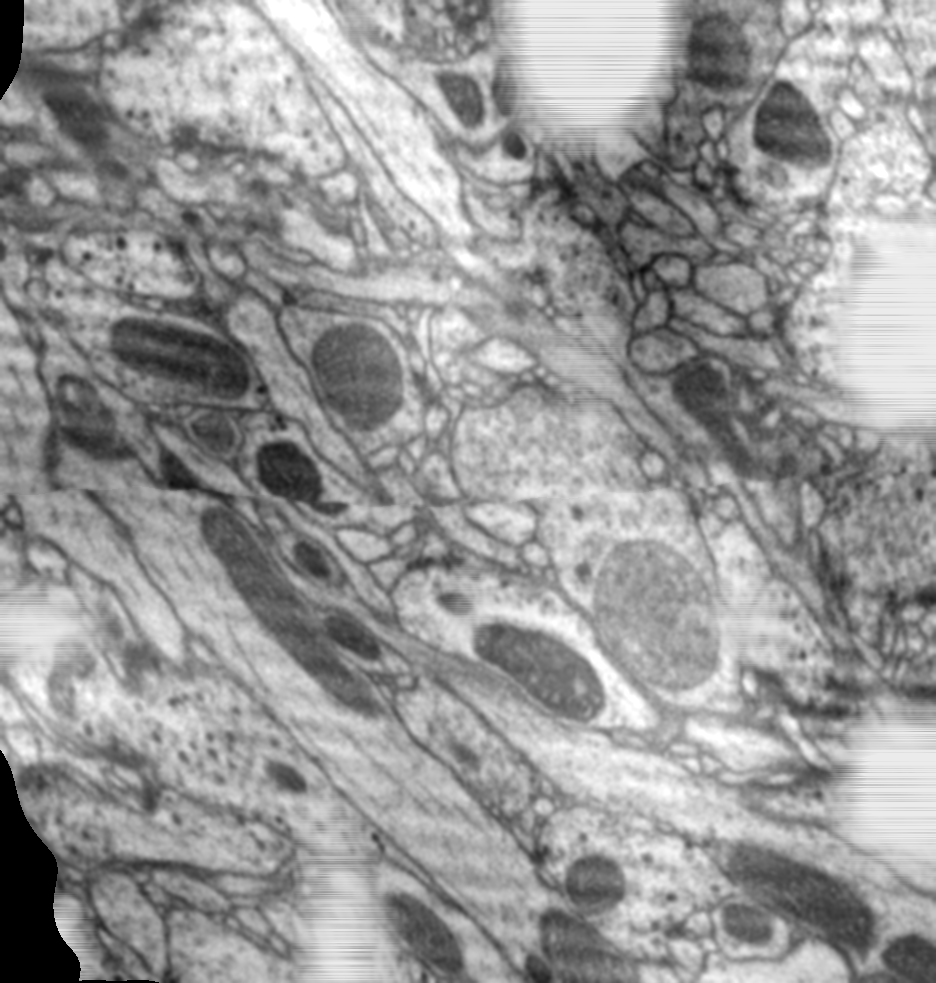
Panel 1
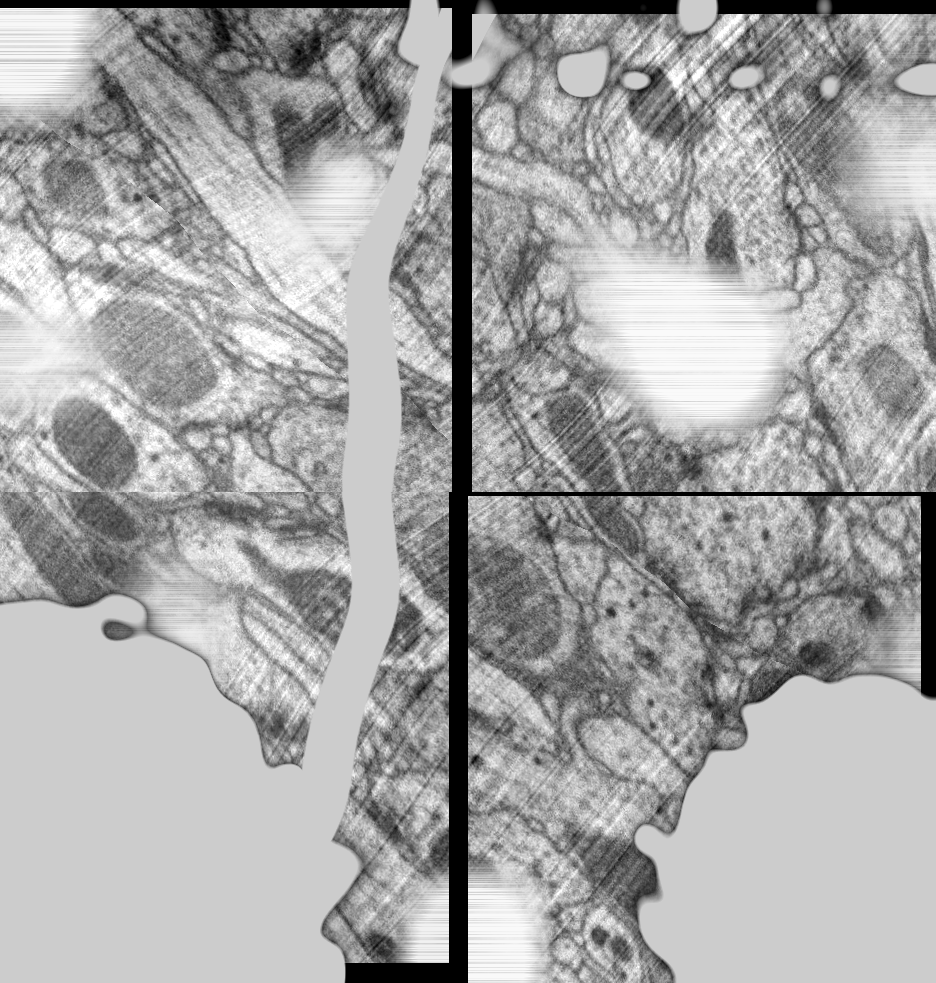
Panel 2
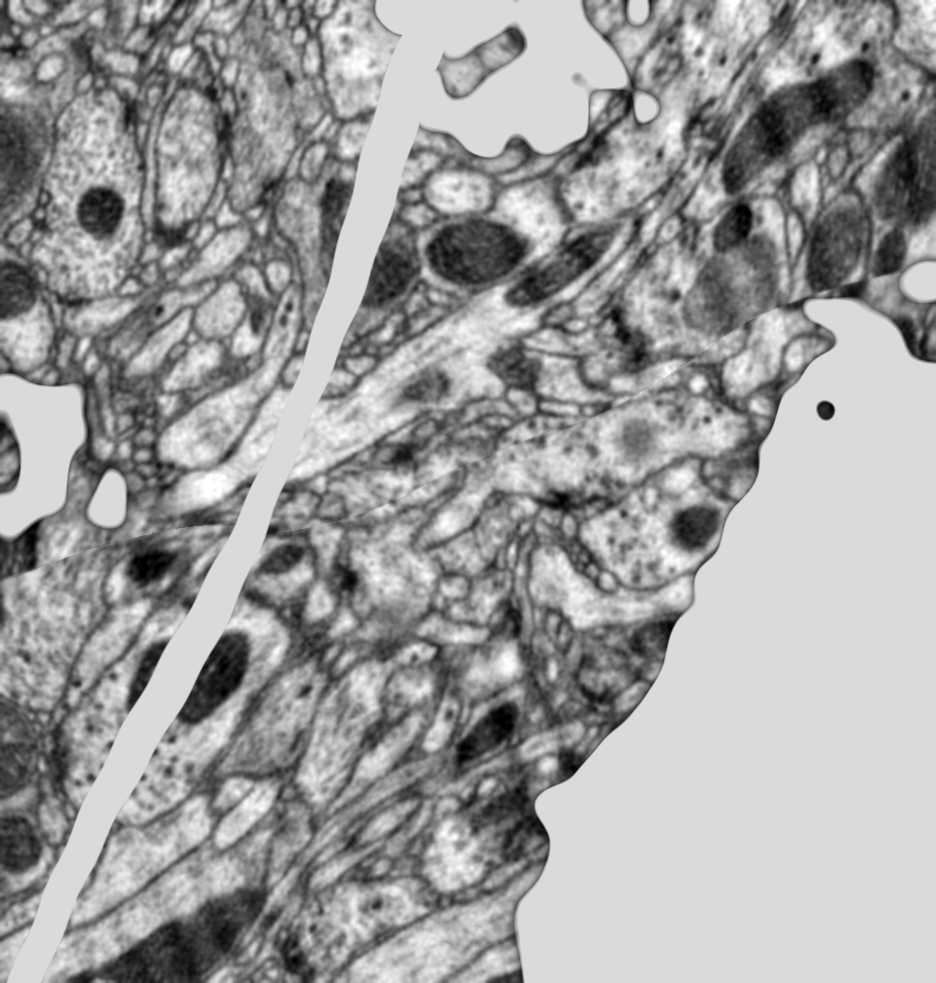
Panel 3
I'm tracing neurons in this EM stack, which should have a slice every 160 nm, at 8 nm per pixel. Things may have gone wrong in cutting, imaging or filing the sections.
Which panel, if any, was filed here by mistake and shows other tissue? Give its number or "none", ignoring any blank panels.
none

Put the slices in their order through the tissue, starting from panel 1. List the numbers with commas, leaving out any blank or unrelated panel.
1, 2, 3

